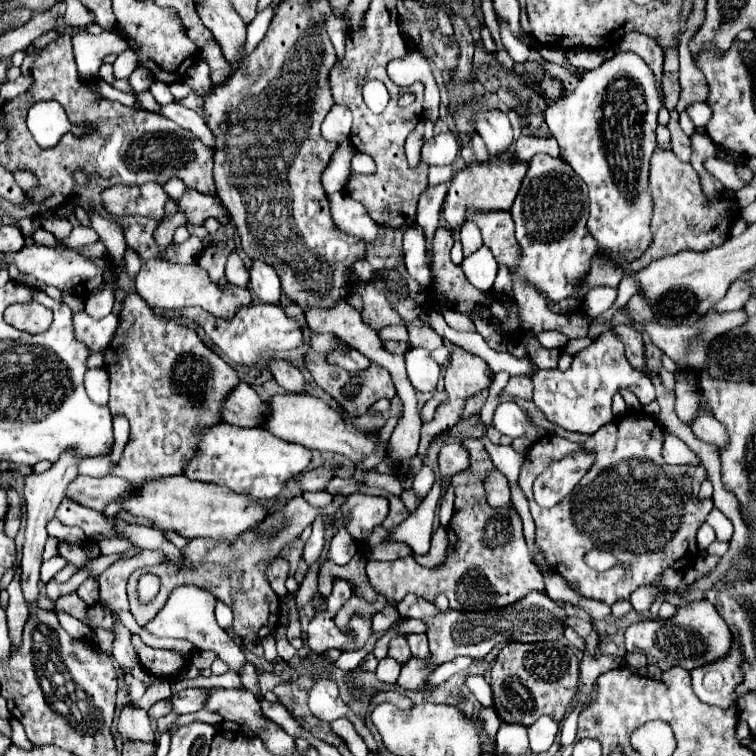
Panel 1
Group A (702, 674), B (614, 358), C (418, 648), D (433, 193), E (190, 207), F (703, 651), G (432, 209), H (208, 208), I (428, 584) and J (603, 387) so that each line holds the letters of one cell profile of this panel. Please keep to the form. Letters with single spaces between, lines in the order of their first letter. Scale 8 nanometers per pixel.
A
B J
C
D G
E H
F
I

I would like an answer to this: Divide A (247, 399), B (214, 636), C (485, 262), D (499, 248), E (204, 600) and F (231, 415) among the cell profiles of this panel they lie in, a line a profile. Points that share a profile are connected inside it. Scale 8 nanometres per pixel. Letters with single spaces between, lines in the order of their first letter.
A F
B E
C
D

